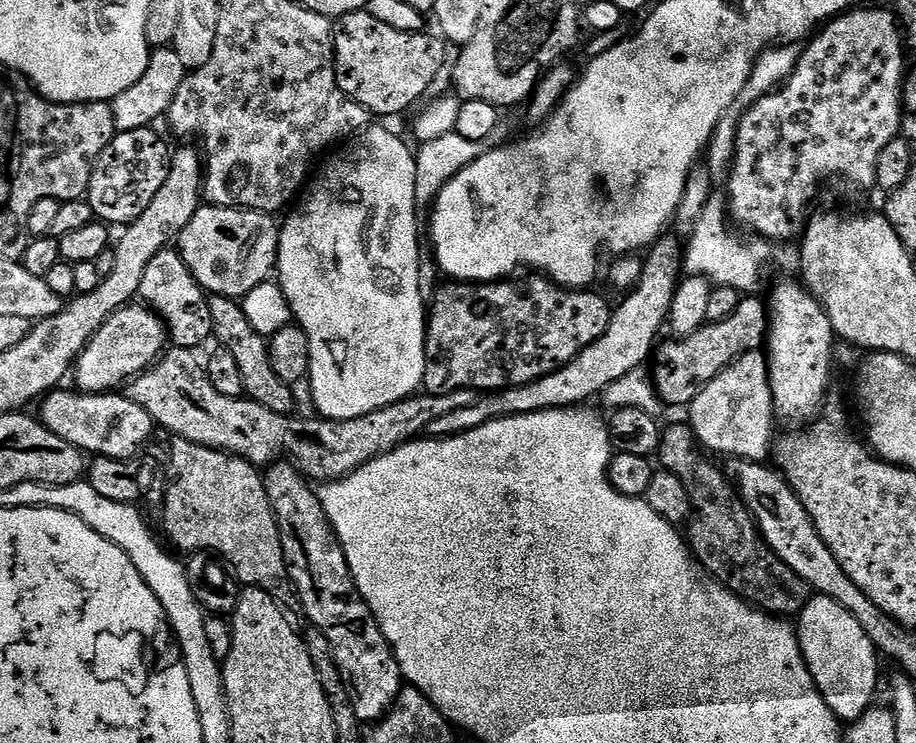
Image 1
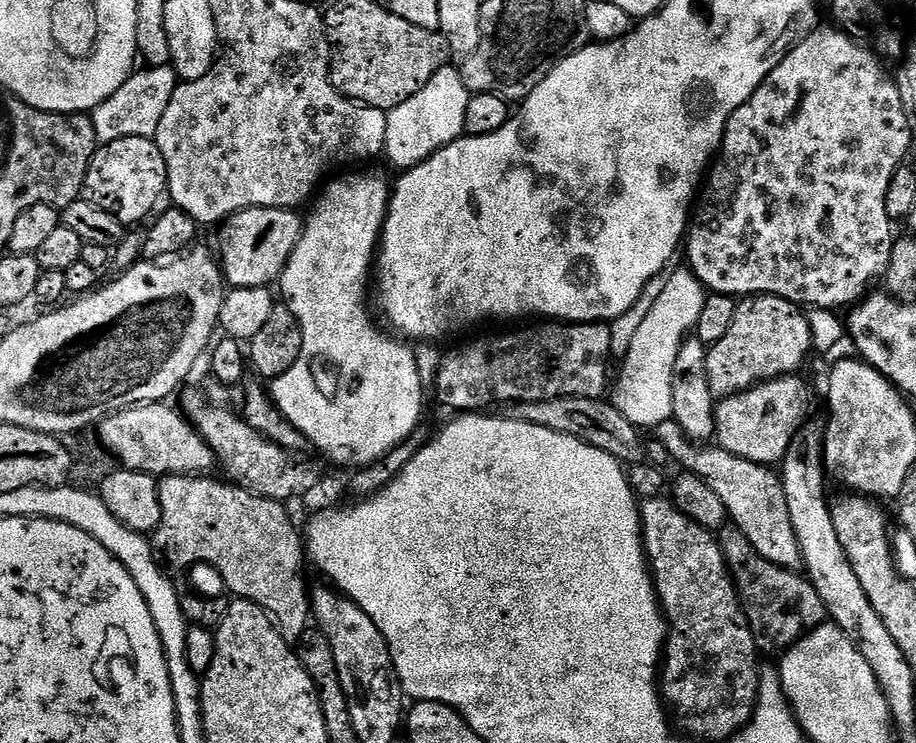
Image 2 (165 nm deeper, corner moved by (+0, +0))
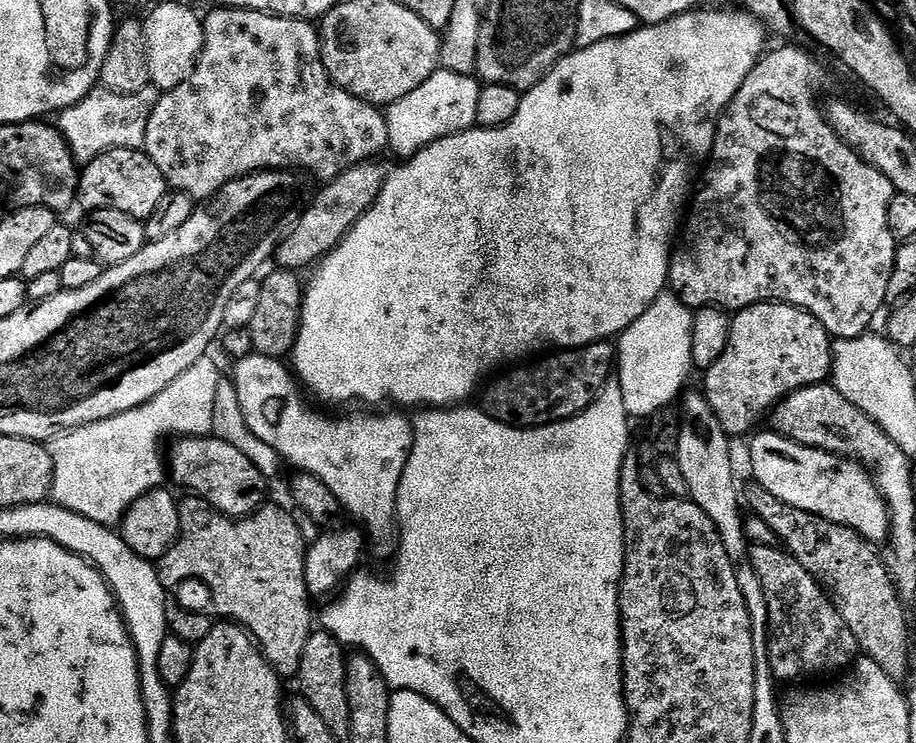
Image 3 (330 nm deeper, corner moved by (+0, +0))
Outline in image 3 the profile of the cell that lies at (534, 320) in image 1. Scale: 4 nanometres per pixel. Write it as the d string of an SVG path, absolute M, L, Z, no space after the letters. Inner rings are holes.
M599 340L584 348L560 350L540 359L532 362L537 364L529 363L505 371L501 380L493 379L483 389L483 411L511 428L545 428L547 424L556 424L559 420L573 420L600 397L607 379L614 375L618 348L615 343Z

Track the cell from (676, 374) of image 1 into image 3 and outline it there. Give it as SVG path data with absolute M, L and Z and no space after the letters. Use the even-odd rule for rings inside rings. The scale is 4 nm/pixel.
M769 302L739 309L732 316L730 343L726 351L722 353L722 358L718 358L718 362L714 362L714 366L703 373L702 391L718 422L722 422L724 433L730 438L747 437L761 427L760 419L763 416L765 419L781 400L803 388L825 383L832 375L833 343L833 337L828 335L818 318L789 304Z

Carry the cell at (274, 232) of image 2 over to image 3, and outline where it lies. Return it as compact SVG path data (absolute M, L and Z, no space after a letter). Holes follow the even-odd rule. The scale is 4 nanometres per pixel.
M375 159L366 160L363 164L346 170L335 182L328 182L312 200L312 205L305 207L298 217L298 223L292 231L281 240L274 253L274 260L281 269L311 269L313 265L324 259L341 240L347 236L359 220L374 206L378 194L382 194L382 186L388 181L389 165L376 164Z

